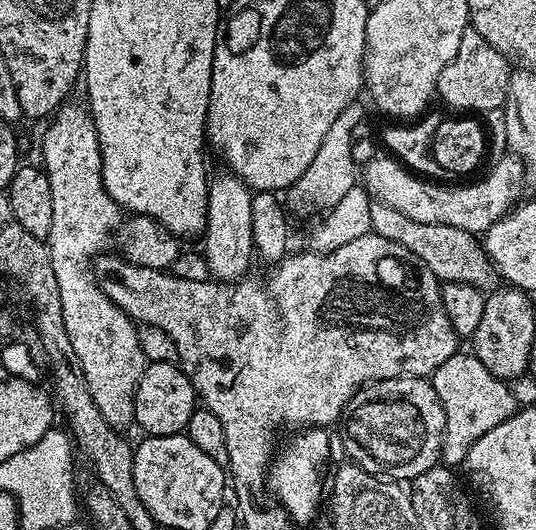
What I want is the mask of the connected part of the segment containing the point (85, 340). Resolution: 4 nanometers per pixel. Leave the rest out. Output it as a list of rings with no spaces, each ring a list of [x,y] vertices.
[[[62,105],[52,115],[48,123],[50,126],[46,128],[45,135],[41,138],[40,161],[51,184],[51,232],[47,245],[51,256],[51,268],[55,268],[55,280],[59,280],[63,324],[67,324],[67,336],[71,339],[71,348],[75,348],[75,356],[79,356],[79,364],[83,368],[91,400],[95,400],[99,413],[107,419],[107,424],[111,424],[111,428],[125,432],[128,431],[128,426],[134,425],[135,388],[143,376],[147,359],[143,356],[143,348],[139,348],[138,327],[129,315],[123,313],[111,300],[107,300],[105,293],[97,287],[91,269],[91,260],[110,249],[111,239],[123,221],[123,211],[115,200],[111,200],[103,184],[101,149],[93,117],[84,105],[69,105]]]

